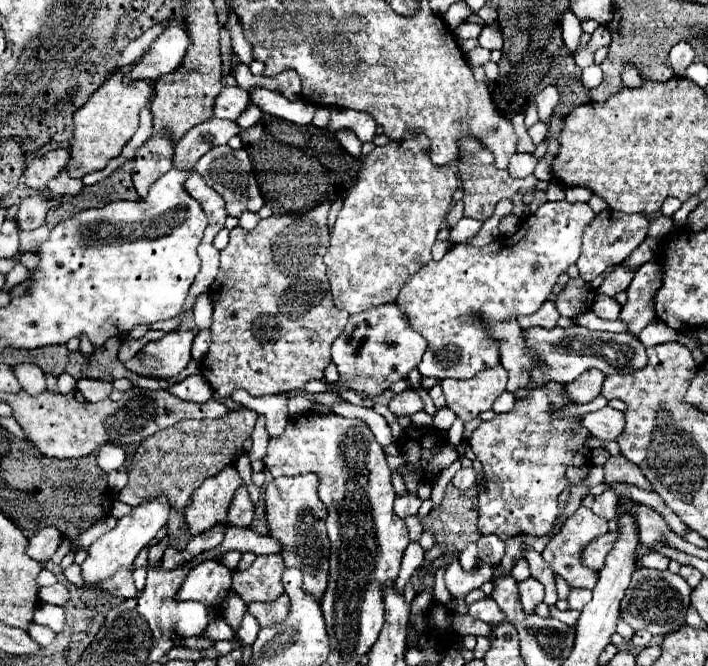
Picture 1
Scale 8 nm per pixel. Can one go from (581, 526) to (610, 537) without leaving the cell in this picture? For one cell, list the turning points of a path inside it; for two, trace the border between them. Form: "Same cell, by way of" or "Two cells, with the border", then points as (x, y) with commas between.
Two cells, with the border (581, 556), (581, 551), (586, 547), (586, 544), (589, 544), (592, 540), (597, 539), (598, 536), (605, 534), (609, 530)

